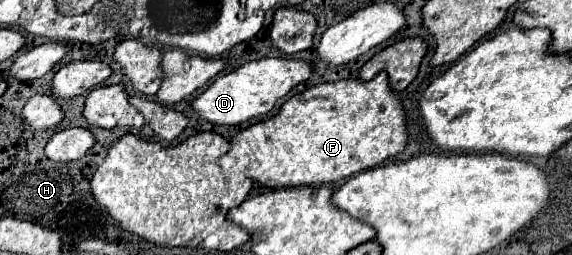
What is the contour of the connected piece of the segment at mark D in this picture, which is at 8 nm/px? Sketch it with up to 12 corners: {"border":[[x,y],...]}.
{"border":[[302,59],[248,61],[192,109],[214,125],[272,113],[308,81]]}

